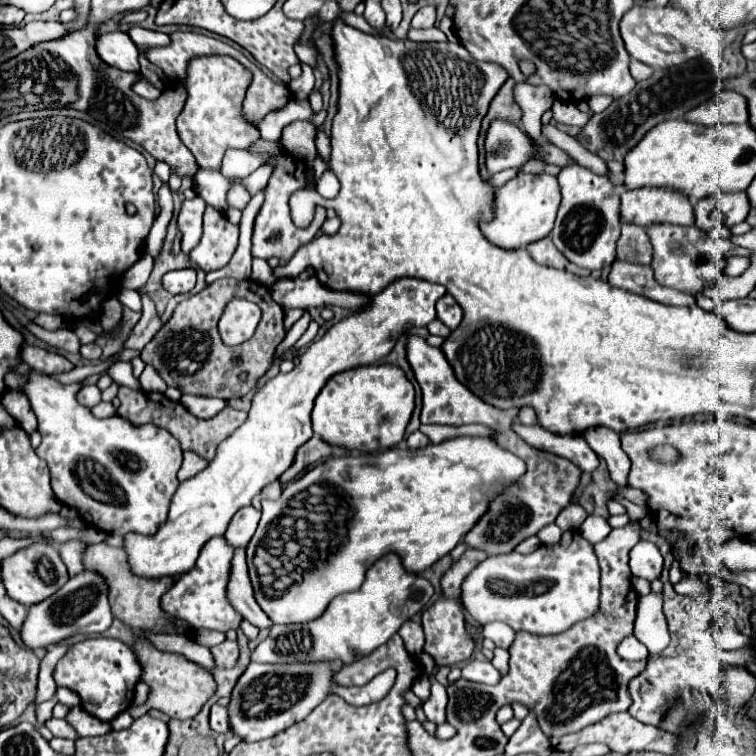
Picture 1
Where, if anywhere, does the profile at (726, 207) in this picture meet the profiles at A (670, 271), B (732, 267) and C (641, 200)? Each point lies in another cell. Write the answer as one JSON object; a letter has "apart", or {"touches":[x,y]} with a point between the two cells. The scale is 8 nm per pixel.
{"A":{"touches":[699,229]},"B":"apart","C":{"touches":[693,216]}}

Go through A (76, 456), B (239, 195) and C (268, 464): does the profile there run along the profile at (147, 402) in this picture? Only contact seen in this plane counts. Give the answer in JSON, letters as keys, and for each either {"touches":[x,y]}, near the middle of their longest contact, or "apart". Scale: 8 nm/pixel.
{"A":{"touches":[156,426]},"B":"apart","C":{"touches":[227,437]}}

